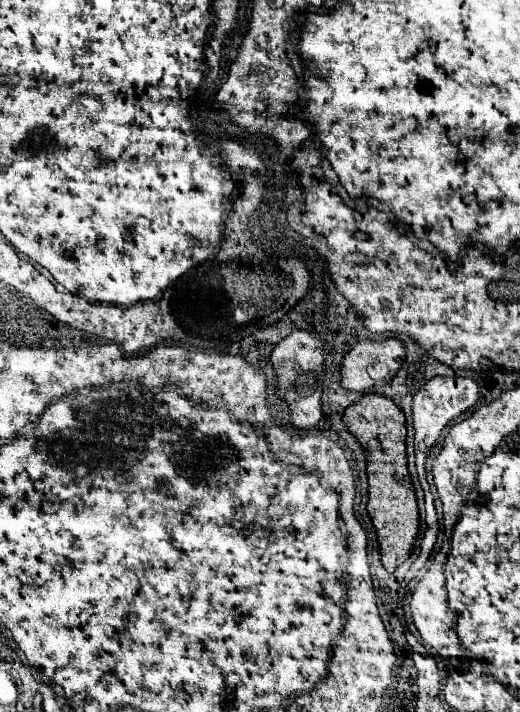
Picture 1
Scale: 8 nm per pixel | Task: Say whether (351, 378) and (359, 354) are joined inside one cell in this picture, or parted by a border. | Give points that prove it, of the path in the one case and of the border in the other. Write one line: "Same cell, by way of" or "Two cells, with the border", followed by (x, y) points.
Same cell, by way of (354, 366)

